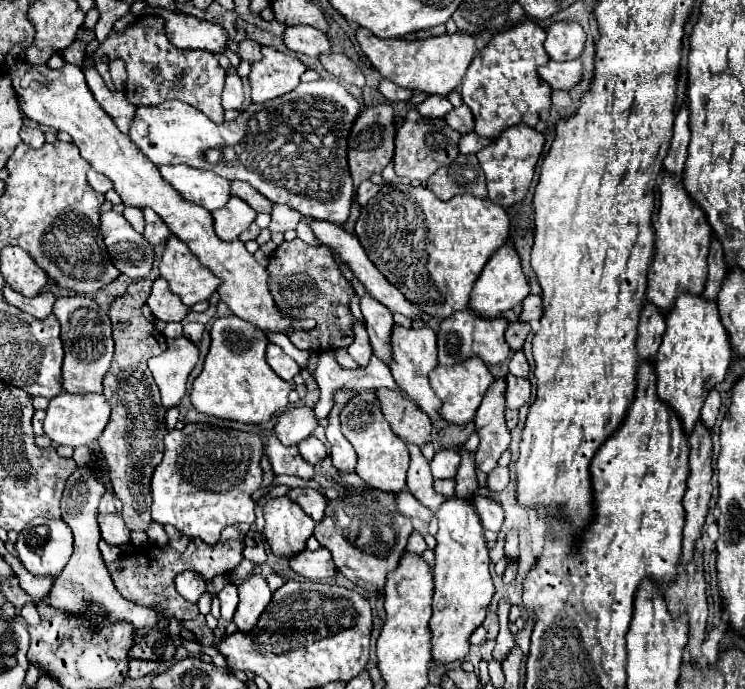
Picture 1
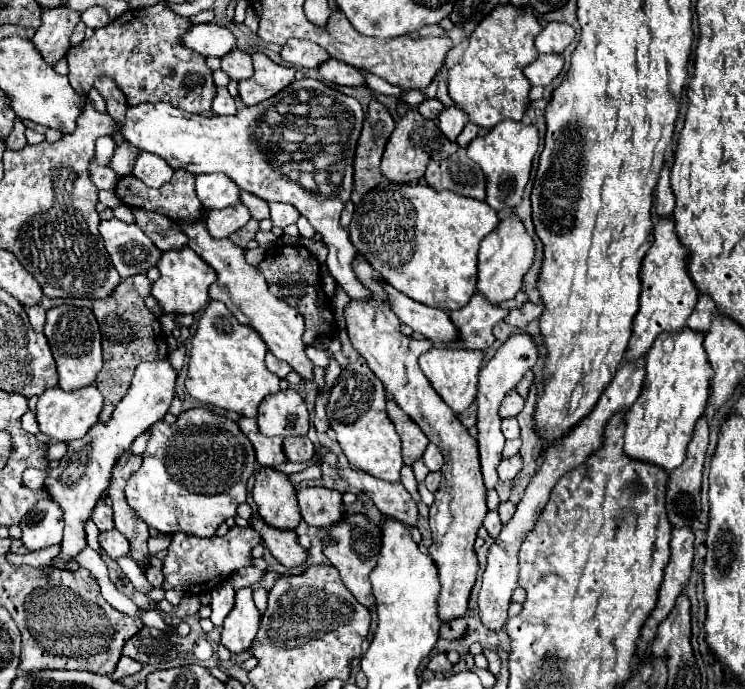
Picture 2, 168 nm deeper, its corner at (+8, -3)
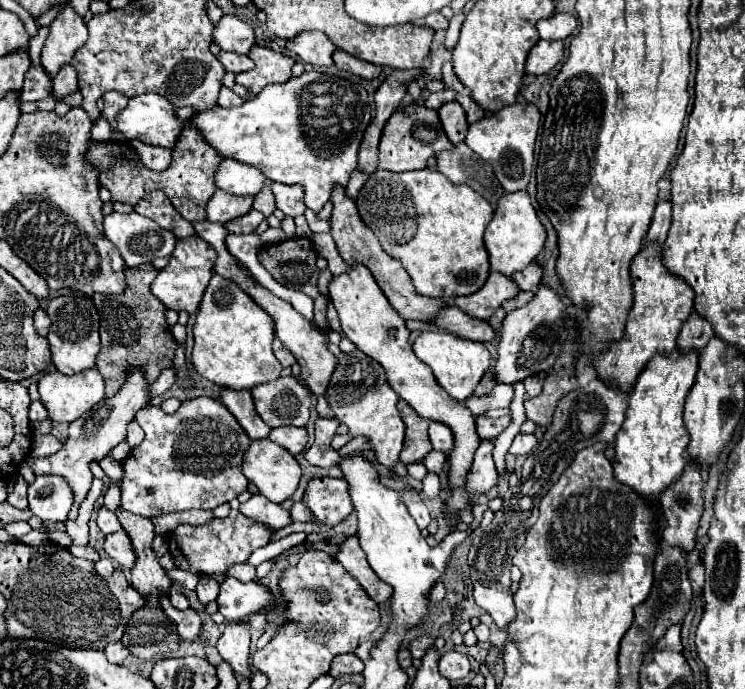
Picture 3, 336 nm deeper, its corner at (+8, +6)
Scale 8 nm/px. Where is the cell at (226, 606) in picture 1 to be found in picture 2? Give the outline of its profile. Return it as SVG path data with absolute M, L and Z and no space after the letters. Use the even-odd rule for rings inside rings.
M222 584L218 586L218 590L212 590L212 616L210 620L214 622L214 626L222 626L224 618L230 614L230 610L234 608L234 588L230 584Z

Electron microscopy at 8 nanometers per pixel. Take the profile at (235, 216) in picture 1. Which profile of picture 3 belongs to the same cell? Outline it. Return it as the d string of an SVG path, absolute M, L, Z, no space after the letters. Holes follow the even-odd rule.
M216 191L206 205L206 219L224 225L234 217L240 217L246 211L250 211L250 207L252 207L252 199L248 195L236 197L224 191Z

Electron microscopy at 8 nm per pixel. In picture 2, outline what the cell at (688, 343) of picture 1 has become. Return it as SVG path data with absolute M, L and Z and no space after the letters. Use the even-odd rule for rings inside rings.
M690 328L676 334L660 334L656 338L652 350L646 354L646 380L642 392L624 418L626 456L638 458L640 462L652 462L666 472L684 462L694 424L704 414L710 398L712 368L702 338L702 334L692 332Z

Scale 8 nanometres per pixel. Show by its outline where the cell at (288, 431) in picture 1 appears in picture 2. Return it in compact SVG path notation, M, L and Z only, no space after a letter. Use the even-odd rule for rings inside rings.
M292 388L278 390L278 394L262 400L256 420L264 436L306 436L310 428L306 402Z

